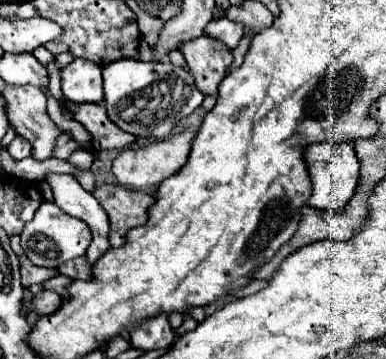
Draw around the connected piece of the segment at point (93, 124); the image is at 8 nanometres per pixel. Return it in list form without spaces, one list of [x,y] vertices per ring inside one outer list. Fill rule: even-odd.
[[[64,99],[62,107],[70,113],[70,117],[86,127],[86,131],[94,137],[94,149],[124,149],[126,145],[134,143],[136,139],[130,133],[124,133],[118,125],[114,125],[104,105],[84,103],[72,105],[72,101]]]

